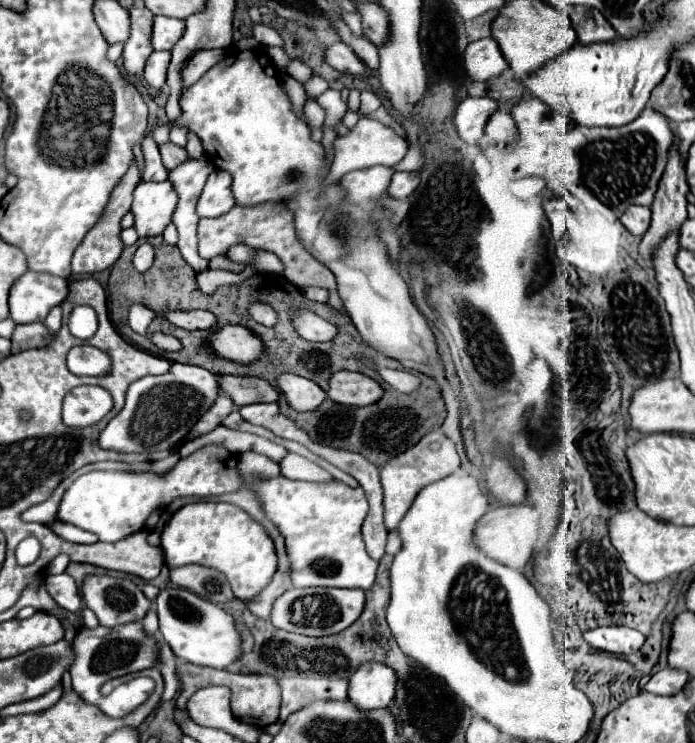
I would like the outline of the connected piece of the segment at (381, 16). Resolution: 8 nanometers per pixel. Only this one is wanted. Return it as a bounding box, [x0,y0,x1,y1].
[359,4,389,44]

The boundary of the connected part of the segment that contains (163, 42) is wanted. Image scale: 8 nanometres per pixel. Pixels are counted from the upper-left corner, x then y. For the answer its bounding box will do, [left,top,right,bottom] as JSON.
[153,16,185,50]

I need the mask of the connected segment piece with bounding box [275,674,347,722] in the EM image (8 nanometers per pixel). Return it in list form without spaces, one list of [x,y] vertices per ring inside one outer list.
[[[275,676],[281,688],[281,716],[279,720],[287,720],[289,714],[317,702],[317,700],[345,700],[347,698],[347,680],[331,680],[331,678],[305,678],[305,676]]]

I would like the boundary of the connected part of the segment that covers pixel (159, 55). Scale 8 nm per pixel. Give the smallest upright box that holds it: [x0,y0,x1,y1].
[143,52,171,90]

